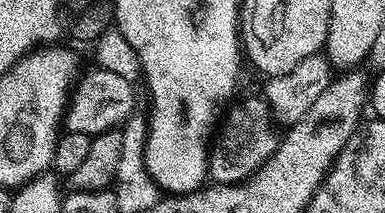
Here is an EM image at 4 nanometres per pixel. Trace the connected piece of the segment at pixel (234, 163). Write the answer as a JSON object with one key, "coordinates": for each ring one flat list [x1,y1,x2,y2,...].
{"coordinates":[[257,97,244,99,241,103,233,102,227,108,219,124,218,134,210,147,208,175,211,182,216,185,240,185,245,180,251,179,276,151,278,144,276,127,278,128,278,123,271,107,268,106,267,99]]}

